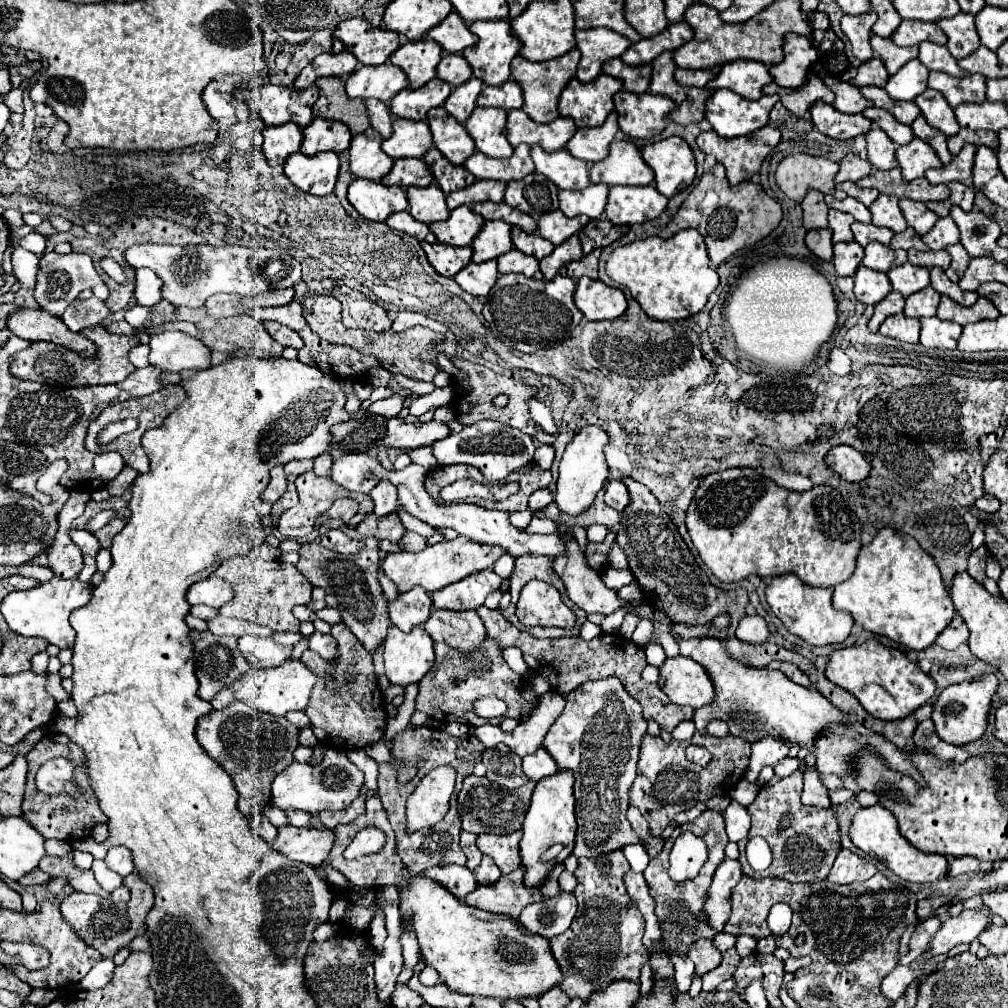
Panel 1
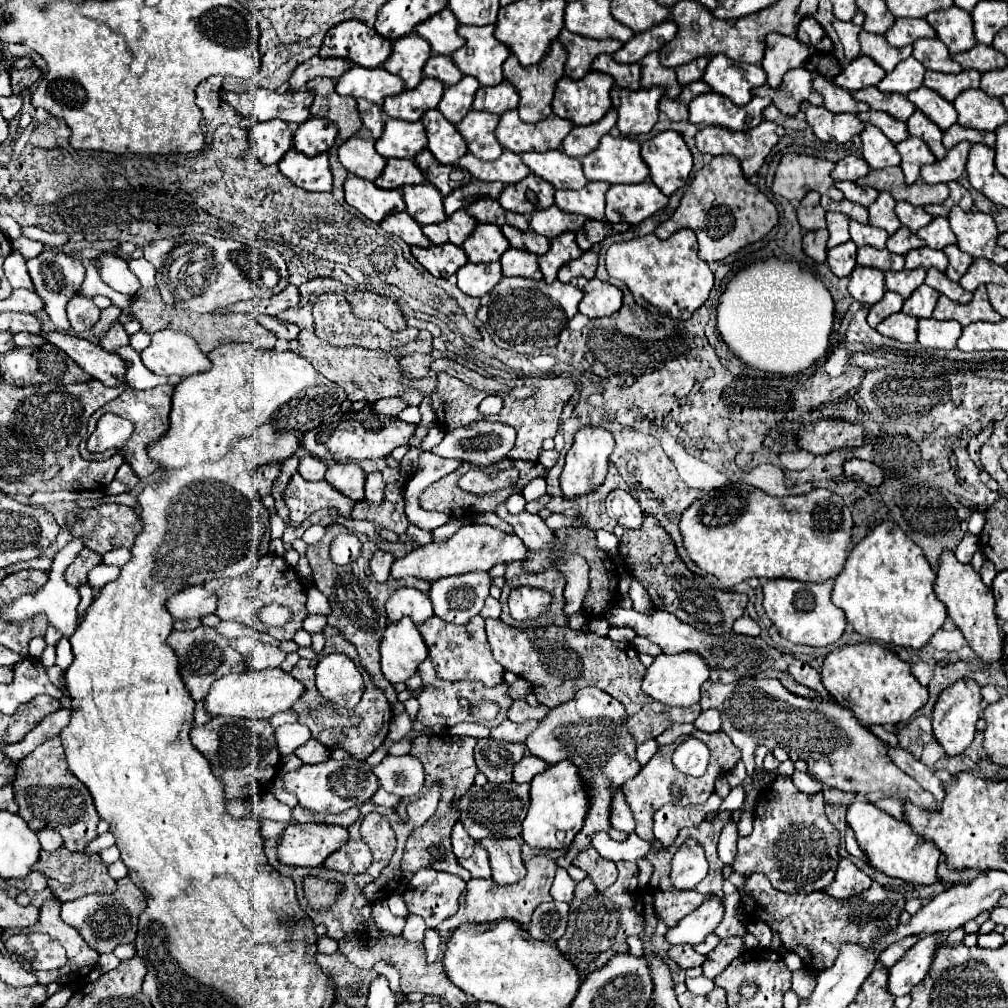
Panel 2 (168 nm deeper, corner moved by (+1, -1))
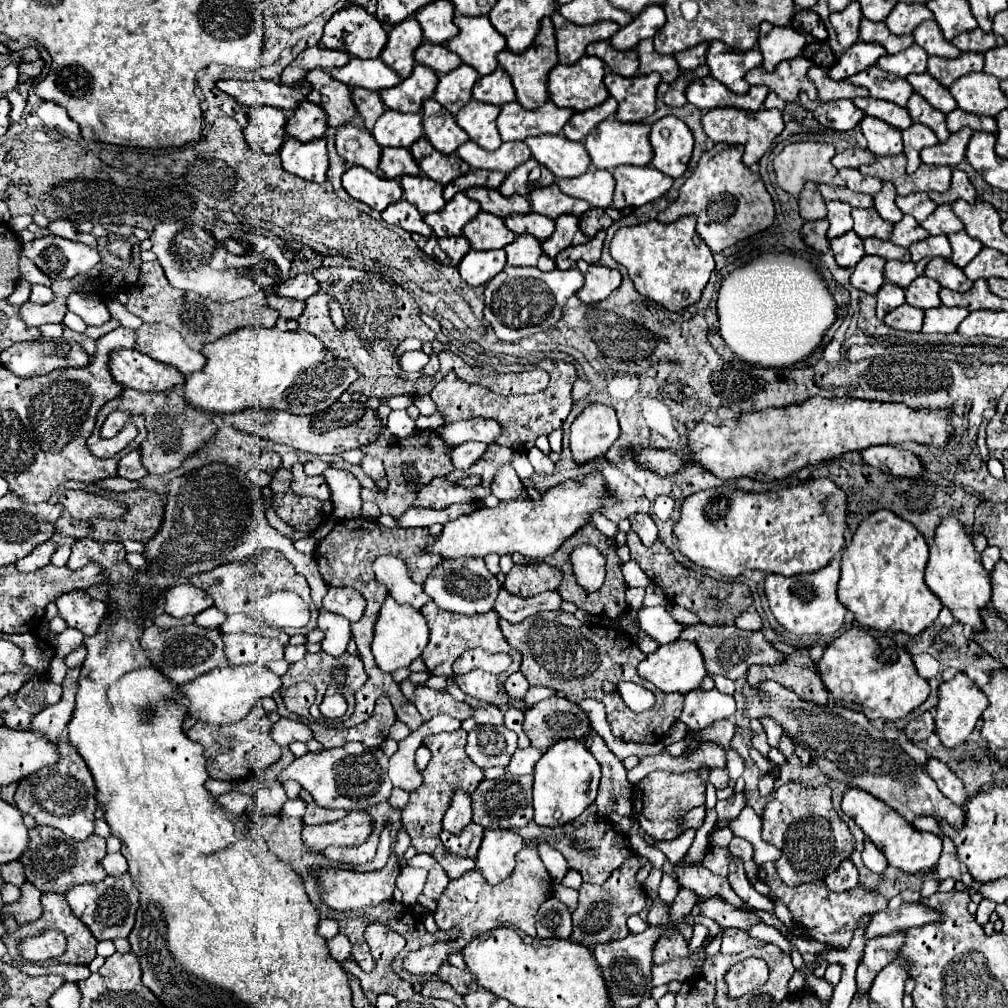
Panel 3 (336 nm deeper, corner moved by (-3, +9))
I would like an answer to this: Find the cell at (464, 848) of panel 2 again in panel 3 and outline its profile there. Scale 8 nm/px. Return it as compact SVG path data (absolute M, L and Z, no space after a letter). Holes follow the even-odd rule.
M455 792L453 802L443 818L443 828L451 834L461 834L471 824L471 798L465 792Z

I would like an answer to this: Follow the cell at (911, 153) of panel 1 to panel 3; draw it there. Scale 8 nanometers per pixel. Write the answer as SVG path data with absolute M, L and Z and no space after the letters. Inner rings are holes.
M913 124L911 128L903 130L903 144L905 144L905 156L907 156L907 174L913 174L919 164L921 164L921 158L919 158L919 152L927 146L933 146L937 144L939 140L933 136L933 132L927 128L927 126L921 126L921 124Z

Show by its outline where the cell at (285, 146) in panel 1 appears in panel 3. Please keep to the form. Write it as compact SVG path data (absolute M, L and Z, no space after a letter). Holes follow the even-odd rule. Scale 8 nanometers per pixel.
M255 106L249 112L249 124L243 132L253 150L275 154L287 138L285 124L287 116L283 110L271 106Z

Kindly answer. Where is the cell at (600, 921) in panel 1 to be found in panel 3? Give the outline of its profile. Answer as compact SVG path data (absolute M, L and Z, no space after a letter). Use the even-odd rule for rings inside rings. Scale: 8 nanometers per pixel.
M631 854L603 884L583 884L579 888L579 906L573 912L573 934L569 940L587 946L593 950L597 944L613 942L619 938L625 938L629 934L627 930L627 918L631 914L639 914L645 908L647 894L643 886L637 882L637 862L641 866L641 858L637 854Z

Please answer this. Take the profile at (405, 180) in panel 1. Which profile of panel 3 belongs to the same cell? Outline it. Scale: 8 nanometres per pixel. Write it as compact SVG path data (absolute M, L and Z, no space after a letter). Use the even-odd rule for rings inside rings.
M383 148L381 164L377 168L379 178L401 178L405 174L419 174L409 148Z

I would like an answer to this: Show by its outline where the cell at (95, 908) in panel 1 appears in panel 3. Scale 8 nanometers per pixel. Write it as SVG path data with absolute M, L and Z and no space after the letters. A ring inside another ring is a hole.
M127 872L119 876L107 876L103 882L97 884L75 886L65 896L73 914L93 932L97 940L115 940L129 936L135 924L135 912L139 908L139 890L135 888Z

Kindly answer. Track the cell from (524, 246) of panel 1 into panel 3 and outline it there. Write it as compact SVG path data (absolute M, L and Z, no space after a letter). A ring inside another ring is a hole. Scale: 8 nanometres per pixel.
M537 212L507 216L505 224L507 224L507 228L511 232L515 232L515 234L531 234L539 242L545 242L555 232L555 222L541 216L541 214L537 214Z

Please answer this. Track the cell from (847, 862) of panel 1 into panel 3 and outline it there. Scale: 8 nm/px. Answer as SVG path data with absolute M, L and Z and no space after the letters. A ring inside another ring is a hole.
M847 858L841 862L841 866L831 872L827 878L825 878L825 884L833 890L833 892L847 892L855 886L859 886L859 872L855 868L855 864Z

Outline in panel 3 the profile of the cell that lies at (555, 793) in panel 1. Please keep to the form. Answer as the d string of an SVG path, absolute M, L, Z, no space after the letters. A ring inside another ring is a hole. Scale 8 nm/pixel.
M559 740L555 746L551 746L535 764L535 782L533 782L533 808L535 816L533 822L537 826L563 826L567 822L573 822L579 818L597 796L601 778L599 762L593 758L593 754L585 748L581 740ZM561 812L561 820L555 820L553 814Z

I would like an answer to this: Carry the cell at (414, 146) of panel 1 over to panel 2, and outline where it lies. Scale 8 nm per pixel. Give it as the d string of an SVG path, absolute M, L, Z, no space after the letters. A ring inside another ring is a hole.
M389 118L383 136L375 142L375 150L383 158L409 158L413 160L427 146L425 128L421 122L405 122Z

